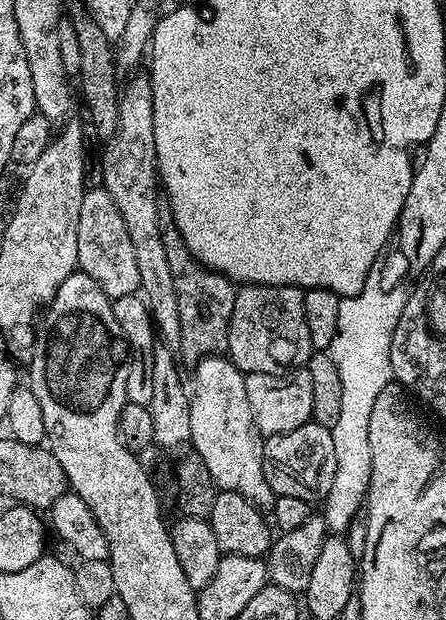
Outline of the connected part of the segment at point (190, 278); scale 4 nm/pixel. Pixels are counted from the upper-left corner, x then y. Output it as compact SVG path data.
M167 196L157 197L156 211L158 232L162 232L162 245L166 248L166 261L170 263L170 272L176 277L178 320L182 320L179 353L184 353L189 364L223 355L228 349L230 316L234 312L237 287L226 275L202 265L190 252L190 248L186 248L186 240L182 240L178 224L174 222L174 208L170 206Z

